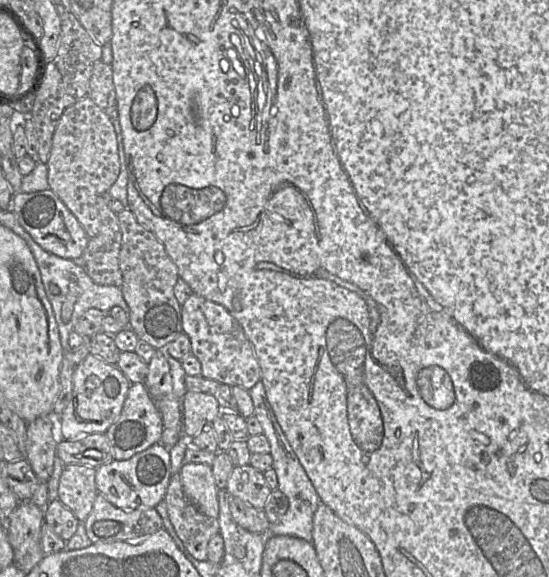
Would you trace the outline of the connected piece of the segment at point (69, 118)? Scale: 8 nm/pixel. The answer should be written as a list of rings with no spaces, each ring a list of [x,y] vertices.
[[[88,97],[68,107],[54,132],[46,165],[49,189],[74,214],[89,239],[96,237],[100,229],[97,198],[108,192],[121,172],[117,134],[106,112]]]

